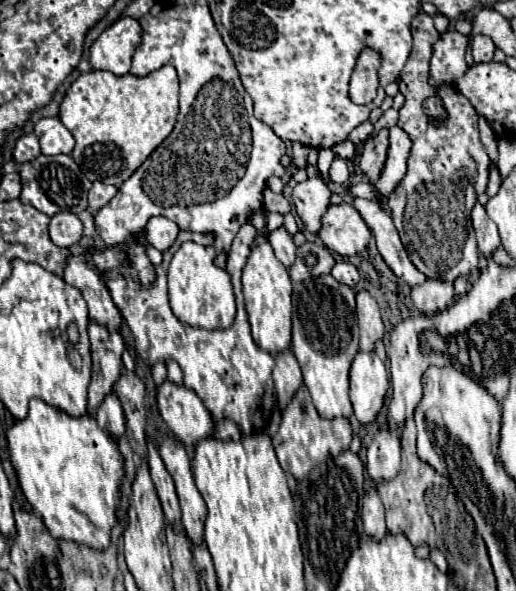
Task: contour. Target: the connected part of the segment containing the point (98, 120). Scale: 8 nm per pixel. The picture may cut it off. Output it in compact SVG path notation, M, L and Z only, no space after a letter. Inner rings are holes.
M171 65L147 77L117 77L107 71L79 75L59 107L61 123L75 137L73 159L89 181L119 187L173 131L179 111L179 79Z

